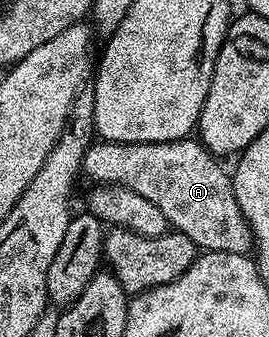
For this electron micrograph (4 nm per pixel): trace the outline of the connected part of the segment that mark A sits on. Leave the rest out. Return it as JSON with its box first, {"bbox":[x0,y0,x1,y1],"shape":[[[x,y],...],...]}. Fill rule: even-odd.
{"bbox":[83,137,253,254],"shape":[[[192,137],[180,138],[174,142],[106,142],[104,140],[94,141],[89,151],[85,153],[85,164],[83,167],[84,177],[90,178],[90,183],[100,184],[103,186],[122,186],[123,188],[131,188],[131,192],[139,192],[139,196],[144,196],[146,200],[151,200],[151,204],[155,204],[155,208],[159,208],[159,212],[163,212],[163,216],[169,221],[170,227],[176,233],[187,236],[187,240],[191,240],[198,248],[198,251],[208,252],[218,250],[219,252],[235,252],[236,254],[249,254],[253,250],[253,233],[247,224],[247,220],[243,216],[243,212],[239,210],[239,200],[235,198],[233,191],[233,180],[230,171],[224,170],[220,166],[218,159],[210,154],[200,141],[194,140]]]}

